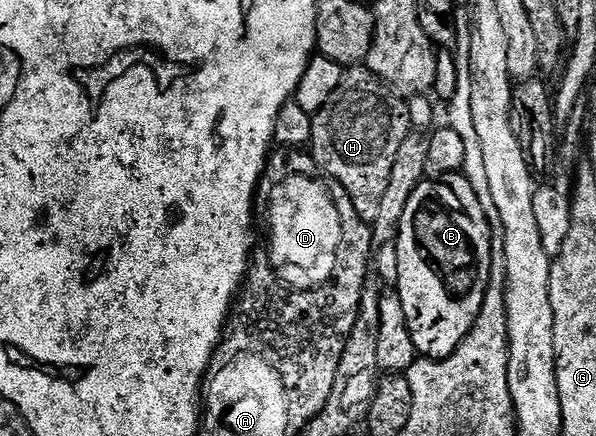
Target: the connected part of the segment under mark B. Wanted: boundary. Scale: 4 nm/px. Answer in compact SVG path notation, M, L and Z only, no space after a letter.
M462 174L425 178L414 194L410 194L410 202L406 202L394 243L398 250L398 282L394 288L406 312L410 338L416 351L425 360L450 358L466 334L470 334L492 277L492 235L486 214L482 214L482 206L478 206L474 186L470 186Z

